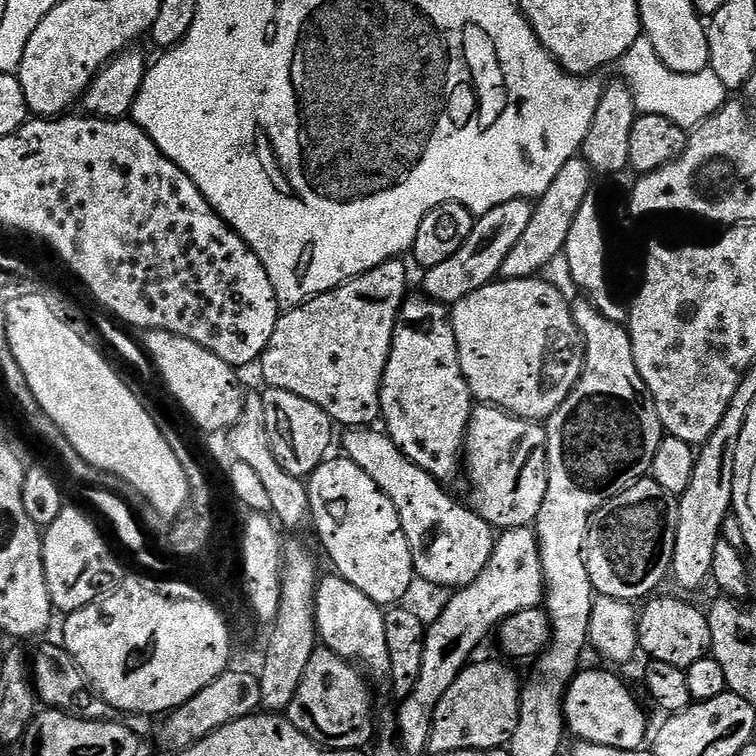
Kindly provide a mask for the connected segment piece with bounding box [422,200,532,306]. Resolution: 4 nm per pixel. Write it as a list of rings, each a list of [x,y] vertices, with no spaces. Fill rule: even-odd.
[[[510,200],[502,202],[502,206],[494,206],[494,210],[473,223],[472,231],[464,237],[459,250],[453,256],[446,258],[446,262],[438,262],[438,266],[423,273],[423,295],[442,305],[451,306],[466,298],[466,294],[474,294],[474,290],[493,283],[500,276],[500,267],[506,254],[514,250],[514,242],[522,238],[531,217],[532,208],[527,200]]]

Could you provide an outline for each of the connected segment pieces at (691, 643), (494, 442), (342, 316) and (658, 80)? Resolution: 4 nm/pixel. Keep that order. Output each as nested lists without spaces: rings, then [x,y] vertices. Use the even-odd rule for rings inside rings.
[[[653,595],[643,601],[638,612],[636,630],[641,653],[645,652],[648,660],[667,662],[670,666],[689,668],[698,662],[698,658],[709,655],[710,626],[708,617],[703,611],[699,612],[692,604],[679,600],[676,596]]]
[[[473,407],[462,460],[472,483],[471,507],[493,529],[523,528],[535,521],[548,485],[548,433],[543,423],[511,416],[501,408]]]
[[[400,258],[386,260],[334,290],[287,309],[276,319],[274,334],[258,361],[263,383],[314,402],[345,429],[375,425],[381,419],[380,383],[396,315],[410,292],[404,262]]]
[[[643,34],[626,50],[618,67],[621,72],[619,75],[632,92],[632,100],[639,115],[658,114],[659,117],[669,118],[685,130],[696,127],[705,118],[712,116],[728,100],[727,89],[711,68],[706,67],[690,75],[672,71],[661,62],[654,46]]]

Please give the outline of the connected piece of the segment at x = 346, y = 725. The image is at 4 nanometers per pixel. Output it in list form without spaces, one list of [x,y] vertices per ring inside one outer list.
[[[317,650],[310,662],[306,662],[302,682],[298,682],[287,718],[321,748],[360,748],[372,730],[372,696],[368,693],[367,683],[365,673],[357,665],[327,650]]]

